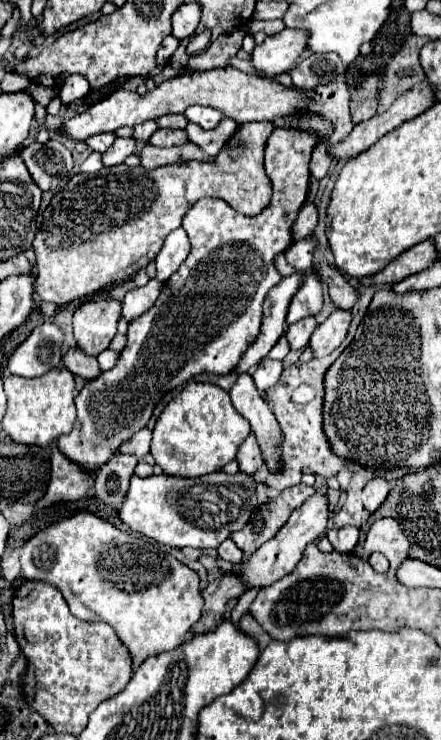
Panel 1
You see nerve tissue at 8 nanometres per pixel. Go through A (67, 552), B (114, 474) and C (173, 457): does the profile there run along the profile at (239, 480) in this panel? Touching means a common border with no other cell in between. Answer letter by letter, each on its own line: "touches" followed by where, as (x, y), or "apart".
A: touches (146, 536)
B: touches (127, 491)
C: touches (191, 477)

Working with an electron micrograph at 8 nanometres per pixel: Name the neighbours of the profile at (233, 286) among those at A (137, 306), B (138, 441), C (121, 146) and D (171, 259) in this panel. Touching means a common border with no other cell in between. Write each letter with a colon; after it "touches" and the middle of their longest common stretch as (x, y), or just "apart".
A: touches (150, 307)
B: touches (131, 438)
C: apart
D: touches (185, 256)

